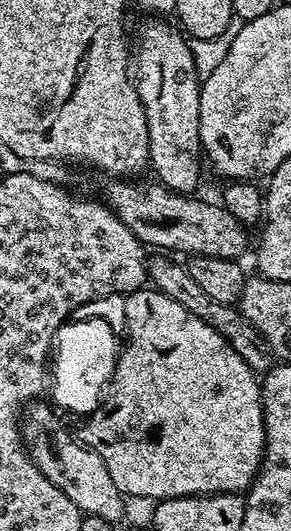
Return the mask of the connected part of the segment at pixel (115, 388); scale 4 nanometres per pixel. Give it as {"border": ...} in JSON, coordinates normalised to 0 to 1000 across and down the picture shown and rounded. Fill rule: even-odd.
{"border":[[[529,540],[433,554],[433,627],[436,652],[426,648],[405,667],[395,701],[347,757],[354,800],[309,800],[289,791],[271,815],[265,808],[268,829],[347,857],[375,902],[440,938],[660,936],[680,928],[845,923],[904,874],[904,844],[918,832],[904,742],[883,702],[732,614]]]}

